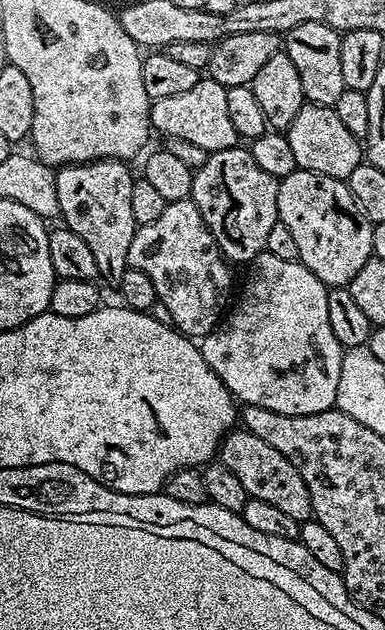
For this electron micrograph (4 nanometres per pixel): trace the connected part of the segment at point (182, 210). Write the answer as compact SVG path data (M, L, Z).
M192 198L166 203L163 214L156 221L140 224L135 237L131 237L127 261L130 267L139 269L147 273L147 277L151 277L151 285L155 285L160 306L165 306L165 311L169 314L168 322L194 341L200 341L212 333L230 306L229 294L233 291L234 268L221 254L211 229L207 229L207 221L203 221L203 213L199 213L199 205L195 205Z

